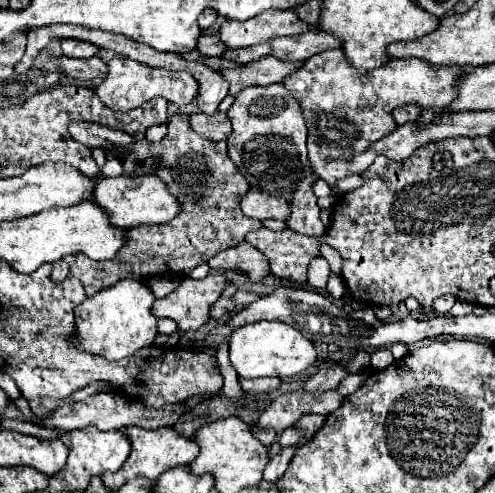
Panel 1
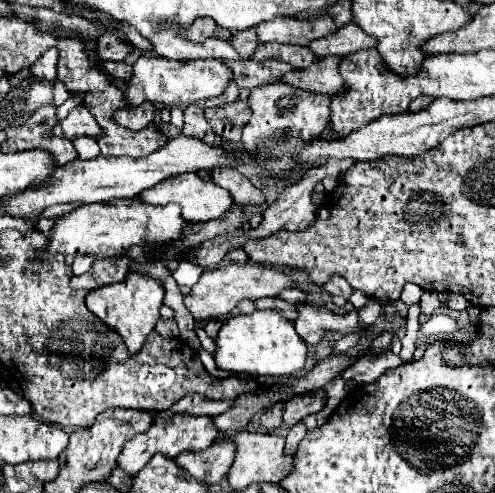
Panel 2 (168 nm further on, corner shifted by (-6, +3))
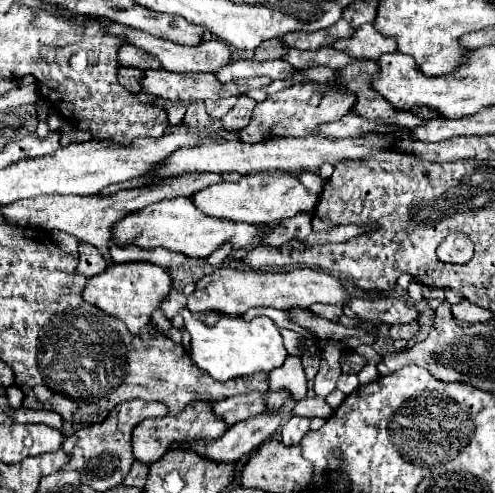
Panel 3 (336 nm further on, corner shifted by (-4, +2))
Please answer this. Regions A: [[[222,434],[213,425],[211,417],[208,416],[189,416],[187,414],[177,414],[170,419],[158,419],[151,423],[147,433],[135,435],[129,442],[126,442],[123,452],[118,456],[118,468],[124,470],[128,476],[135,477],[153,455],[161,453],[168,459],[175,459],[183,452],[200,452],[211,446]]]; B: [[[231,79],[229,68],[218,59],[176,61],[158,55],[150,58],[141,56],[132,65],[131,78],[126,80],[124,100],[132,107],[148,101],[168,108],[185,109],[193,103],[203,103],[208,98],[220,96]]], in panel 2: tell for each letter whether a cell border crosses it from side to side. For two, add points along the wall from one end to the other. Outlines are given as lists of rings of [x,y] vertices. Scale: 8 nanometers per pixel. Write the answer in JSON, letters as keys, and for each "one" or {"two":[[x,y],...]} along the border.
{"A":"one","B":"one"}

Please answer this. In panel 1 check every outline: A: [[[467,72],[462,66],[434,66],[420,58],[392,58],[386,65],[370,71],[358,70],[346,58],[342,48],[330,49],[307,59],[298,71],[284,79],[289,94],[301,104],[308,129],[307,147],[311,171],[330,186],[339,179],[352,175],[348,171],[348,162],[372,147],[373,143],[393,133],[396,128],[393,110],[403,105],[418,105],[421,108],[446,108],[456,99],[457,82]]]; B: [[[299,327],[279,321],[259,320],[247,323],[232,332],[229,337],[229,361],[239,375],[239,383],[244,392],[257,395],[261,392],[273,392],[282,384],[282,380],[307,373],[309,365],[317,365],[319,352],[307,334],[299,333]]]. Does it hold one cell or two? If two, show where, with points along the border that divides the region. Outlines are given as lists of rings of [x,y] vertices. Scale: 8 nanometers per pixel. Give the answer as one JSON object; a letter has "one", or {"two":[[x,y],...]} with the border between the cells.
{"A":"one","B":{"two":[[239,376],[278,376],[282,379]]}}

